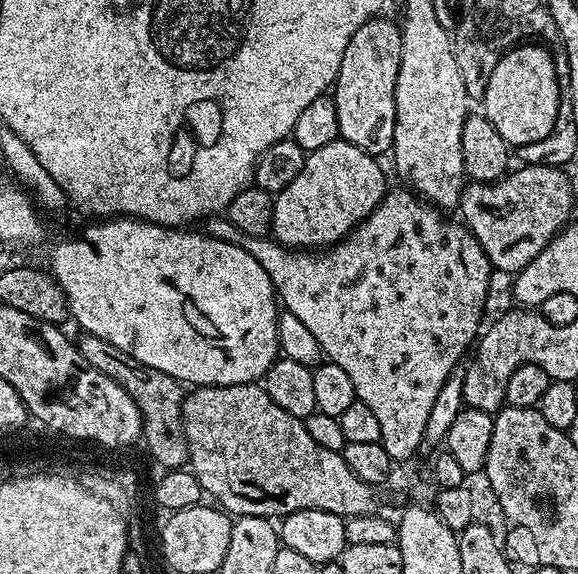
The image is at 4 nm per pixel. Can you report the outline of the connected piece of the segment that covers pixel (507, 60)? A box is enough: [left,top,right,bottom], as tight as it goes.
[482,45,561,148]

